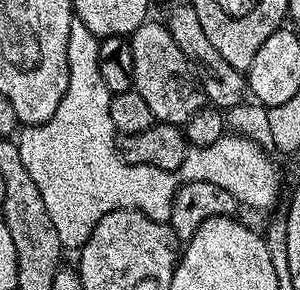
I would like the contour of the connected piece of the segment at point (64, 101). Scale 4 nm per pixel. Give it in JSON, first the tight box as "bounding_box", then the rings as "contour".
{"bounding_box":[17,22,283,248],"contour":[[[72,22],[67,46],[69,89],[65,89],[65,97],[61,97],[61,105],[57,105],[57,113],[53,113],[49,121],[38,127],[27,127],[17,139],[21,161],[25,164],[25,169],[29,169],[29,177],[33,177],[37,189],[41,189],[45,209],[49,209],[49,217],[64,248],[82,248],[83,242],[91,236],[101,219],[114,211],[140,211],[145,213],[145,217],[158,223],[168,222],[180,186],[193,181],[209,181],[220,189],[229,189],[229,193],[233,193],[239,204],[244,208],[252,207],[255,211],[267,211],[278,201],[279,186],[283,183],[278,165],[267,156],[269,154],[264,148],[238,133],[223,134],[215,145],[208,148],[191,147],[176,172],[125,162],[115,148],[117,132],[110,116],[112,94],[109,89],[105,89],[105,81],[101,81],[101,71],[97,69],[100,42],[100,36],[85,29],[83,23]]]}

